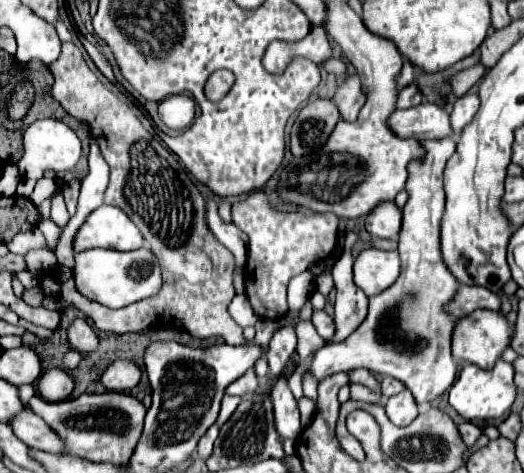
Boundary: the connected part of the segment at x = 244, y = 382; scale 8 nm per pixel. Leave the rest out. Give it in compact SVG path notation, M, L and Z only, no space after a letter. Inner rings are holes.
M248 369L240 379L236 379L232 385L228 385L226 393L228 395L240 395L240 397L244 397L248 393L254 393L256 387L258 387L258 377L256 377L254 369Z

